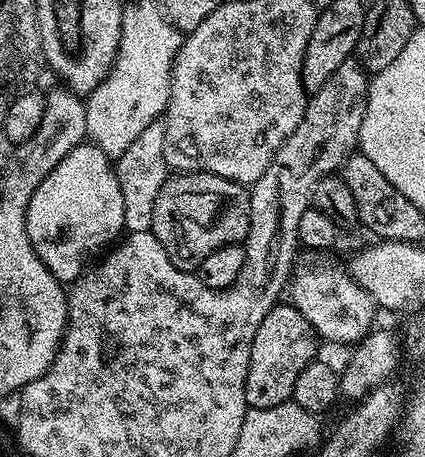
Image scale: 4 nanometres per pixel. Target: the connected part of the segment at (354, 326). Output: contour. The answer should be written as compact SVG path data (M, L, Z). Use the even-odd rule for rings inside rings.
M311 264L300 272L298 269L289 281L289 300L315 327L316 336L331 344L358 345L372 331L371 323L377 313L375 299L352 278L346 267L338 268L335 264Z

